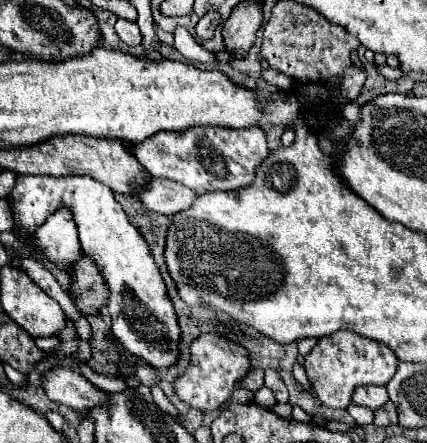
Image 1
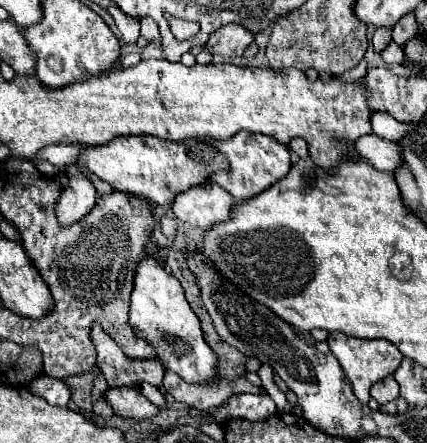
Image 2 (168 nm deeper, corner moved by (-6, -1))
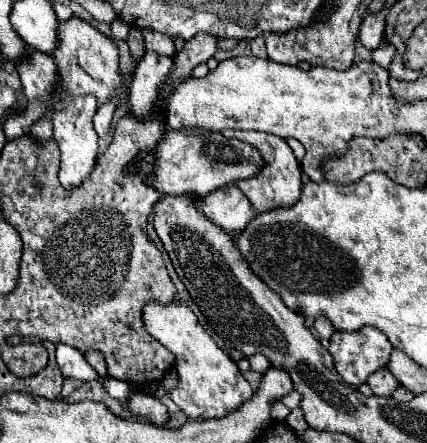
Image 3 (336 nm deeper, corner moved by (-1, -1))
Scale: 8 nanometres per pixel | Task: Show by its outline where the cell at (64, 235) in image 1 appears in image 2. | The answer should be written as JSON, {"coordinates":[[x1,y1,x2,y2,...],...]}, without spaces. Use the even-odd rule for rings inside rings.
{"coordinates":[[70,166,66,170,66,176,70,178,68,188,56,202,56,218,64,228,80,222,96,204,96,190,78,166]]}

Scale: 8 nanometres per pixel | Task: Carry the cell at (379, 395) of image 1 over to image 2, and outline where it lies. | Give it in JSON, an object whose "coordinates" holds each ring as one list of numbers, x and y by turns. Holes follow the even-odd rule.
{"coordinates":[[388,376,380,382,376,382,372,388,370,388,370,396,378,402,378,404,386,404,386,402,392,402,396,400,400,394,398,394,398,382]]}

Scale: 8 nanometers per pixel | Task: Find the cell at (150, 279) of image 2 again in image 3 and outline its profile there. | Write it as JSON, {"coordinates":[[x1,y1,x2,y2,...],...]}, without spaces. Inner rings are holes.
{"coordinates":[[175,300,169,306,161,306,157,302,149,302,143,308,143,322,145,322,147,332,151,336,155,336,165,348,169,348,177,356,177,366,175,366,175,370,179,372,179,384,177,384,177,388,167,391,160,389,159,385,154,394,156,398,163,396,165,393,189,418,199,420,199,418,223,418,229,412,233,412,235,408,239,408,249,396,253,396,253,388,243,378,243,374,239,372,237,364,215,344,215,340,205,332,205,328,199,324,197,316,185,304,181,304,179,300]]}

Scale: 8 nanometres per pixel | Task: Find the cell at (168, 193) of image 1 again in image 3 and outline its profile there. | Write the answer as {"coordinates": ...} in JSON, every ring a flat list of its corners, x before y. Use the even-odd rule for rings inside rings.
{"coordinates":[[235,184,215,190,205,198,199,198,197,208,201,208,209,220,213,220,217,226,231,234,239,234,245,224,255,218,251,202]]}

